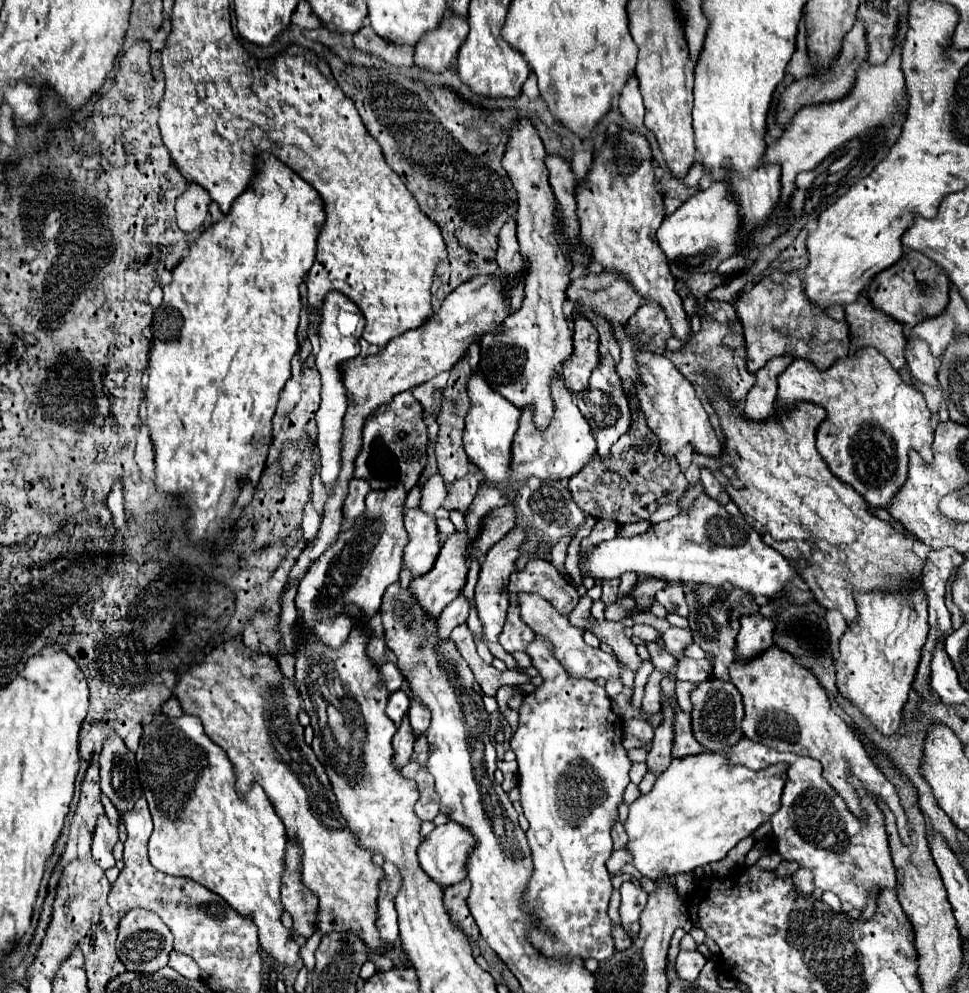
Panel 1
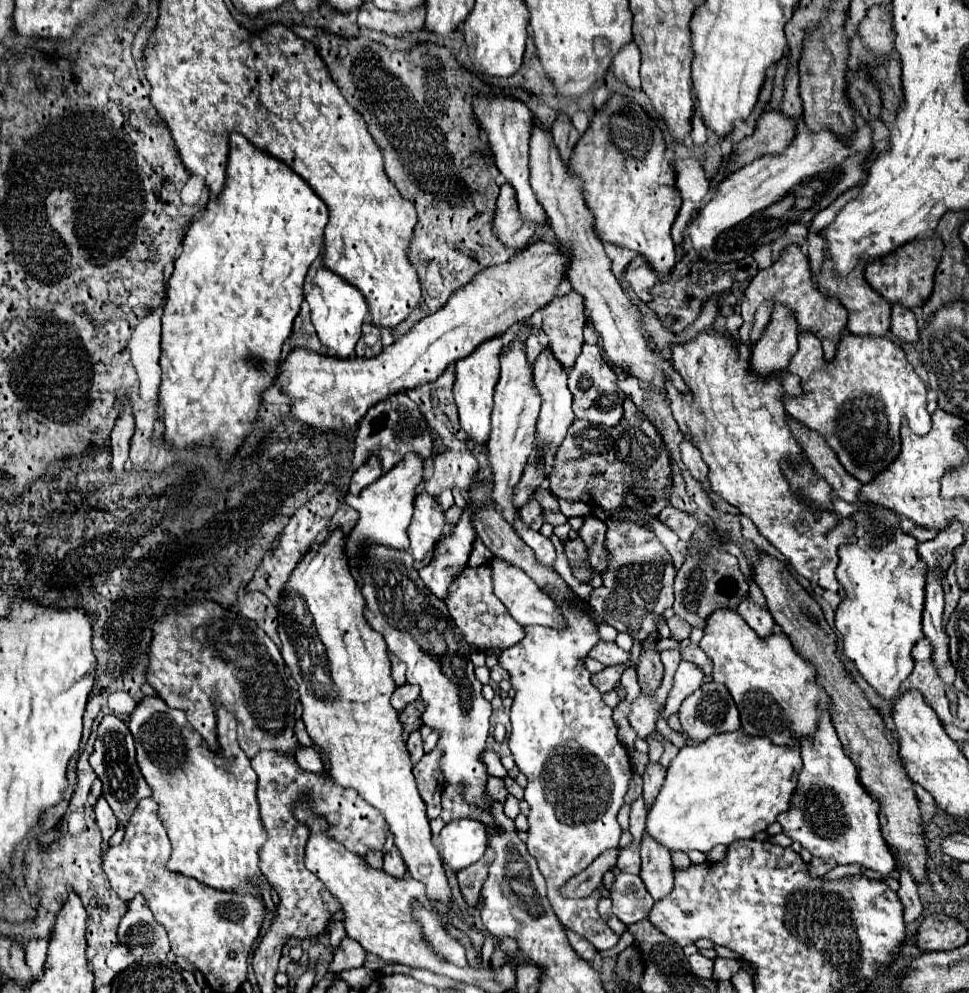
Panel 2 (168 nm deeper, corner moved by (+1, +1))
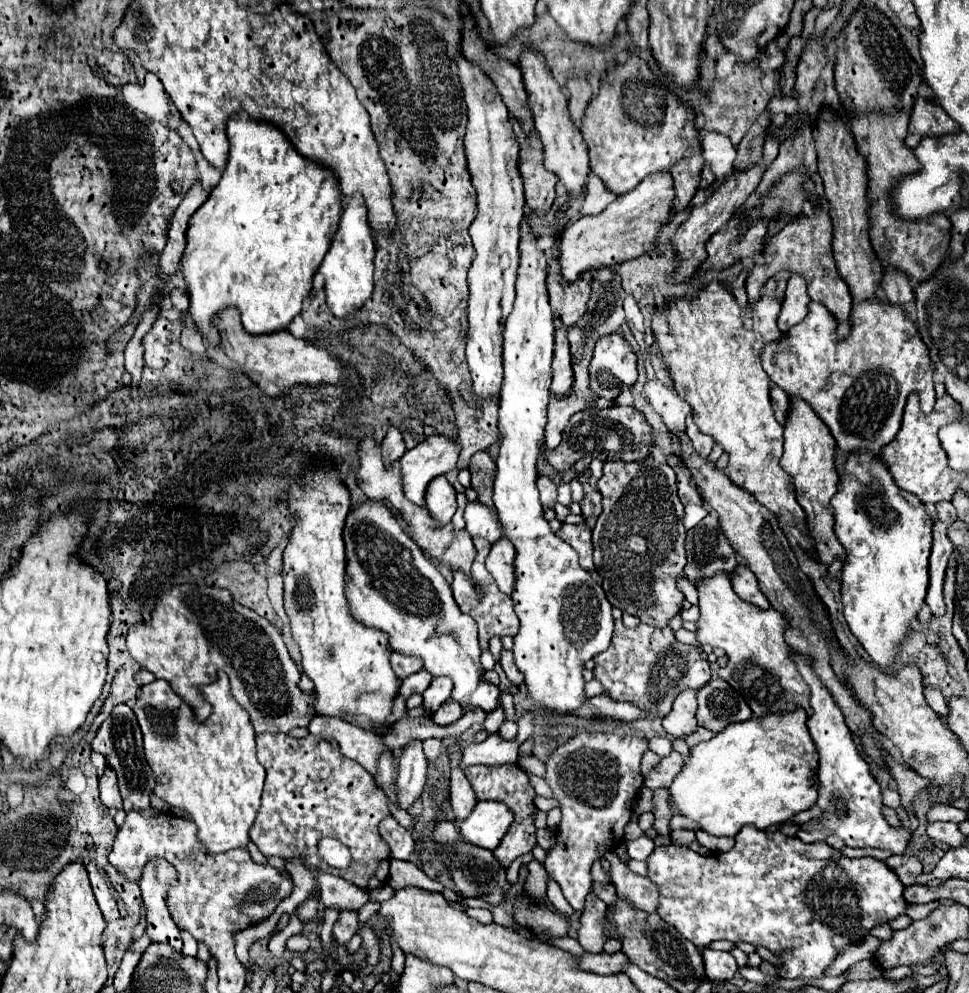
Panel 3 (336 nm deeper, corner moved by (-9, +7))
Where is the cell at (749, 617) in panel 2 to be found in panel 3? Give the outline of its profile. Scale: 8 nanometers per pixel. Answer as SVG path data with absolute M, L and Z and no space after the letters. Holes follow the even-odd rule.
M737 566L731 574L731 584L733 584L733 590L741 596L741 600L745 602L751 602L759 608L771 608L771 604L767 602L767 598L759 592L759 586L757 586L757 580L753 576L753 572L747 568L747 566Z

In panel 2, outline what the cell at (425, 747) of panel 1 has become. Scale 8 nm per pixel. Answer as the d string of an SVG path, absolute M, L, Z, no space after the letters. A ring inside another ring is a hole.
M421 726L421 736L423 736L423 750L425 752L431 752L437 744L437 734L433 734L433 730L429 730L427 726Z

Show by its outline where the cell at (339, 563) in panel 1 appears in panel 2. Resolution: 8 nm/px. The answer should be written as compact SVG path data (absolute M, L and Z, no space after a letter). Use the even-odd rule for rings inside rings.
M409 454L409 458L403 458L389 474L383 474L373 486L367 486L359 496L345 496L345 502L359 512L359 520L351 528L351 532L345 536L345 548L347 548L347 560L351 564L351 572L355 582L361 586L361 574L359 574L359 562L361 562L361 546L367 550L369 546L385 546L393 550L409 550L409 538L407 538L407 526L413 516L413 498L415 490L423 478L423 462L417 458L417 454Z

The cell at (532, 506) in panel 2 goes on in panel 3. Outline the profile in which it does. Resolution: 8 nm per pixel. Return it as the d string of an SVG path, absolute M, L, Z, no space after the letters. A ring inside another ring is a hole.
M539 476L537 488L539 488L539 494L541 494L543 508L553 508L553 504L557 502L557 484L547 476Z

